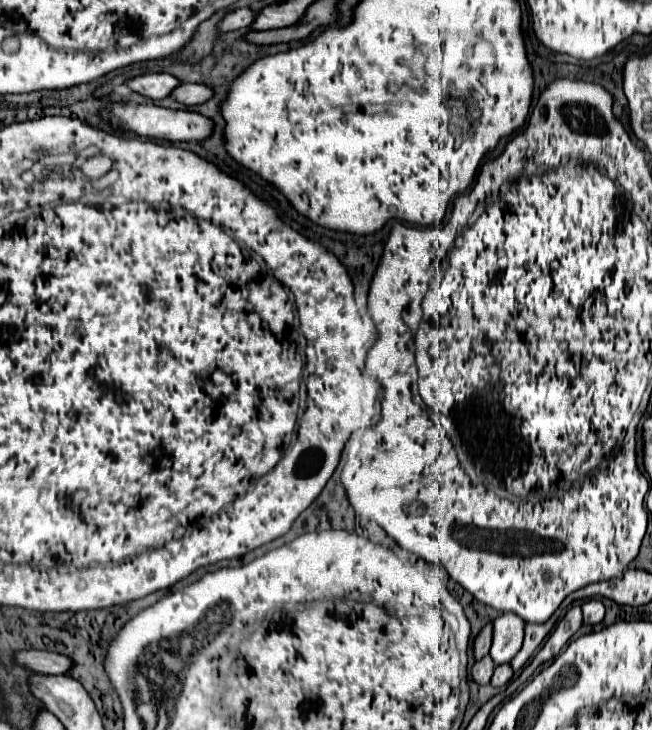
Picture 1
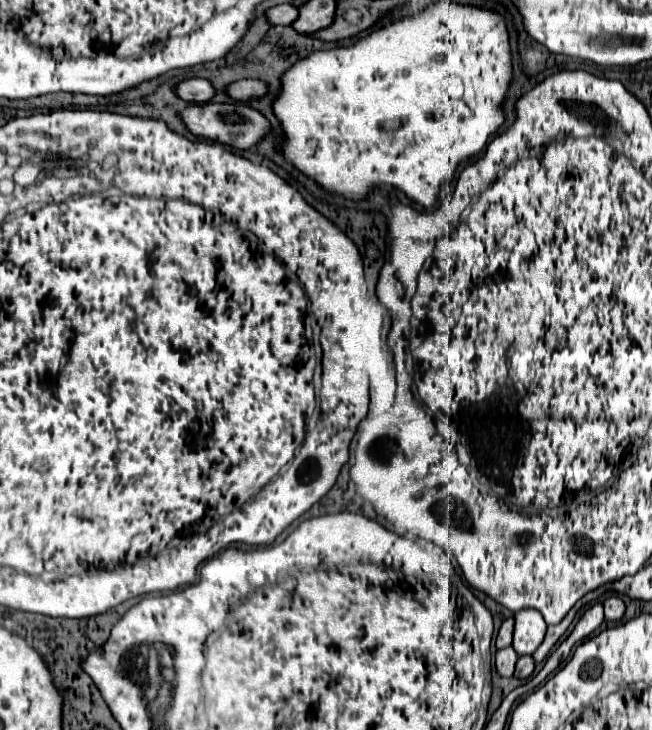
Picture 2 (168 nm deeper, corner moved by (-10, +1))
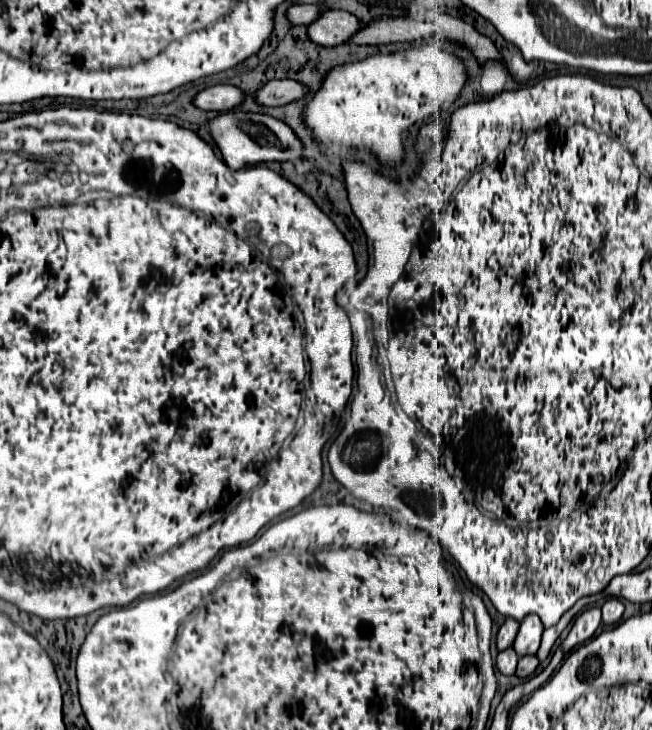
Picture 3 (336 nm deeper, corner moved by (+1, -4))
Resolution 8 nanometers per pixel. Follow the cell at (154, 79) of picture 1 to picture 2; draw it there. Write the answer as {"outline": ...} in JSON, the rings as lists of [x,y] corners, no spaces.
{"outline":[[[190,78],[190,80],[184,80],[180,84],[176,84],[174,88],[176,96],[186,100],[186,102],[208,102],[212,96],[214,96],[214,88],[208,80],[204,78]]]}

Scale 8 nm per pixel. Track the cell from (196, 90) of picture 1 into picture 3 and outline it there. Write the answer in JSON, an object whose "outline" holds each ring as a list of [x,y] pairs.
{"outline":[[[283,79],[283,81],[269,81],[259,93],[257,101],[261,105],[287,105],[291,101],[303,99],[309,93],[309,87],[305,87],[299,81],[293,79]]]}

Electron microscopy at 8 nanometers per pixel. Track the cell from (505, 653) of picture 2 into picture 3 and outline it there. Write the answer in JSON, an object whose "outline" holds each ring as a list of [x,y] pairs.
{"outline":[[[509,647],[497,655],[497,669],[503,675],[513,675],[517,669],[517,661],[519,661],[519,655],[513,651],[513,647]]]}

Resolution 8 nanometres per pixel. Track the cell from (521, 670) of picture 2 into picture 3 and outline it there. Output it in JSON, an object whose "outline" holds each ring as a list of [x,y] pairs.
{"outline":[[[525,655],[519,659],[519,665],[517,665],[517,677],[529,677],[535,673],[535,669],[539,667],[539,659],[535,655]]]}

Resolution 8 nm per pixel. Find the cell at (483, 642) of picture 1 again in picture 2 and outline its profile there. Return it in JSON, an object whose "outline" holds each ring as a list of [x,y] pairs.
{"outline":[[[508,618],[502,622],[500,632],[496,636],[496,648],[506,648],[512,644],[512,630],[514,630],[514,620]]]}

